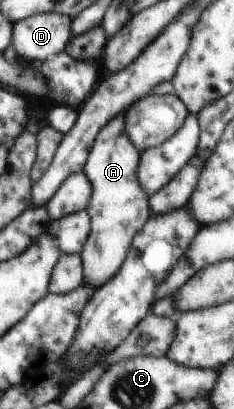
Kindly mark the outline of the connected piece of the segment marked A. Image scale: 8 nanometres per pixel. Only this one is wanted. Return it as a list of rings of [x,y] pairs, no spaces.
[[[125,113],[111,118],[93,141],[85,167],[92,185],[92,196],[86,211],[91,218],[91,229],[81,256],[83,284],[100,288],[114,278],[133,243],[136,233],[150,218],[149,196],[137,177],[141,154],[125,131]]]

